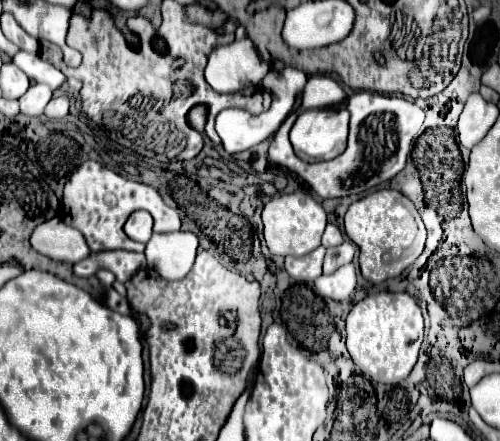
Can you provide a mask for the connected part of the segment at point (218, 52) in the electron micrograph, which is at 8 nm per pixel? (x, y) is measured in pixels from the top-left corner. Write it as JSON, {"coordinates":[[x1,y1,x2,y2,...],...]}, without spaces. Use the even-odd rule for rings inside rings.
{"coordinates":[[245,37,241,41,233,41,231,45,217,47,211,53,207,69,205,69,205,79,219,93,233,93,233,91,239,91,243,87,257,85,263,79,263,75,267,73,267,69,269,69,269,65,261,63,261,57,259,57,253,41]]}

